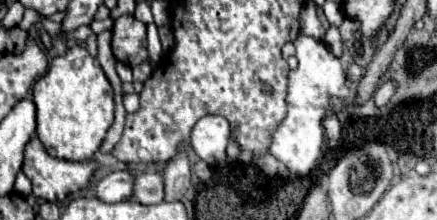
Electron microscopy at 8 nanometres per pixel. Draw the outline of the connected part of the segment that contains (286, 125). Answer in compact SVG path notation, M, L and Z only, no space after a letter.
M298 35L294 41L298 67L288 75L288 115L278 125L276 135L270 143L270 153L280 159L292 173L308 175L318 159L322 157L322 119L328 113L330 97L348 97L350 87L346 83L346 73L340 65L340 59L326 47L324 41L318 41L308 35Z

